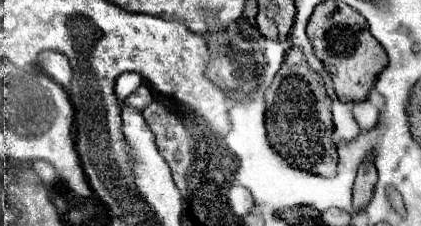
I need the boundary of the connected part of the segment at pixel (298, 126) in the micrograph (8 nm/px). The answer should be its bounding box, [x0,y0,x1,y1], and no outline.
[265,49,337,177]

